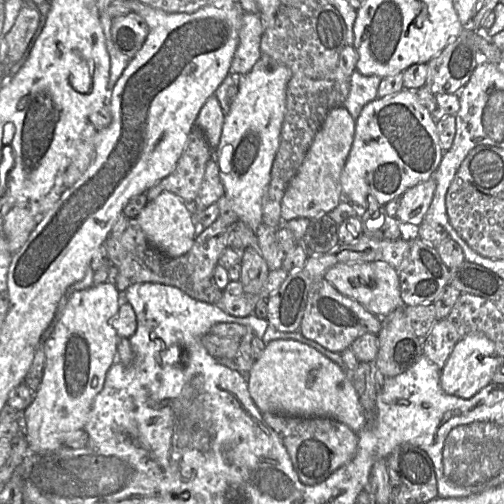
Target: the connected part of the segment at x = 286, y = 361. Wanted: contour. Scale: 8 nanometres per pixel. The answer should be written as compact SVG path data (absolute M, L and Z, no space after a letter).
M283 339L268 342L261 356L245 376L250 396L261 412L267 411L298 417L331 418L346 424L356 433L367 425L368 416L349 376L335 362L306 344Z

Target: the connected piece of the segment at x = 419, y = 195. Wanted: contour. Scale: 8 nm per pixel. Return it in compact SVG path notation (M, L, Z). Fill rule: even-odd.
M433 178L408 189L399 198L395 217L404 226L416 228L425 221L425 215L434 197L436 183Z

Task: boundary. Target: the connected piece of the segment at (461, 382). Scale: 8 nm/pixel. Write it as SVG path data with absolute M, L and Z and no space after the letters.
M472 333L462 337L455 345L440 372L440 385L444 392L463 399L472 398L490 384L493 375L502 363L495 344L482 333Z

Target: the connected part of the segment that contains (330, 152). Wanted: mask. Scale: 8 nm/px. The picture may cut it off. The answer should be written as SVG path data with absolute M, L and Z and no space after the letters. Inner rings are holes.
M344 106L332 109L328 113L322 127L313 140L304 162L284 193L281 202L281 218L283 222L288 222L295 218L309 218L312 220L328 215L343 201L344 196L340 178L354 141L355 126L356 120Z

